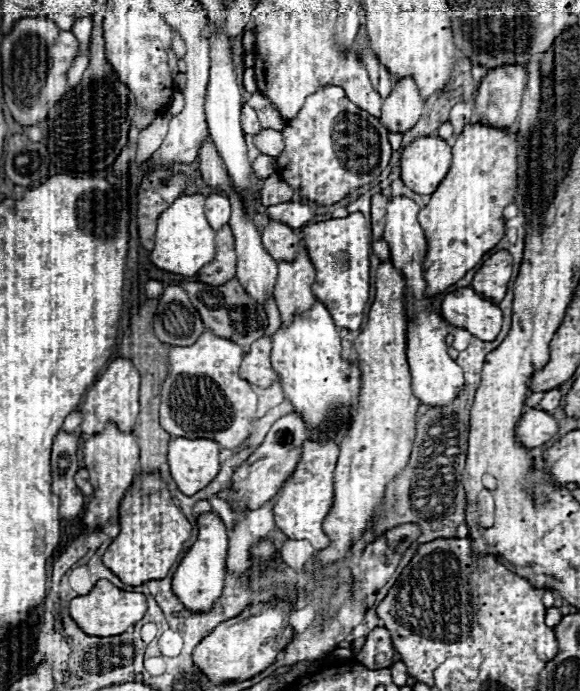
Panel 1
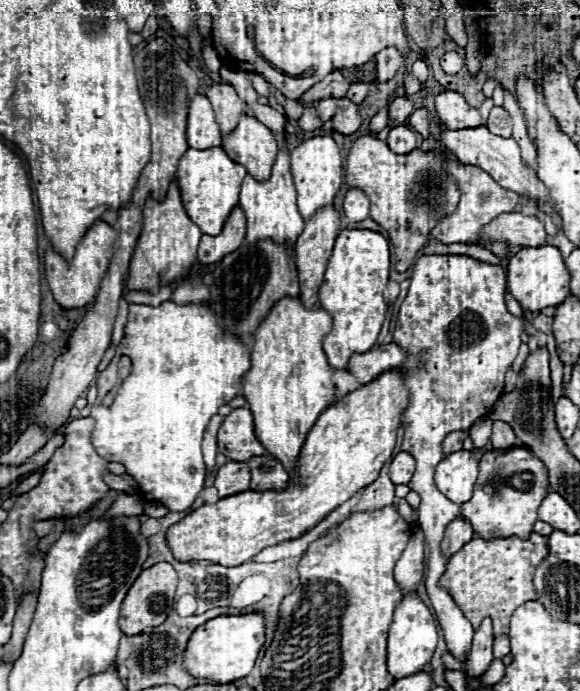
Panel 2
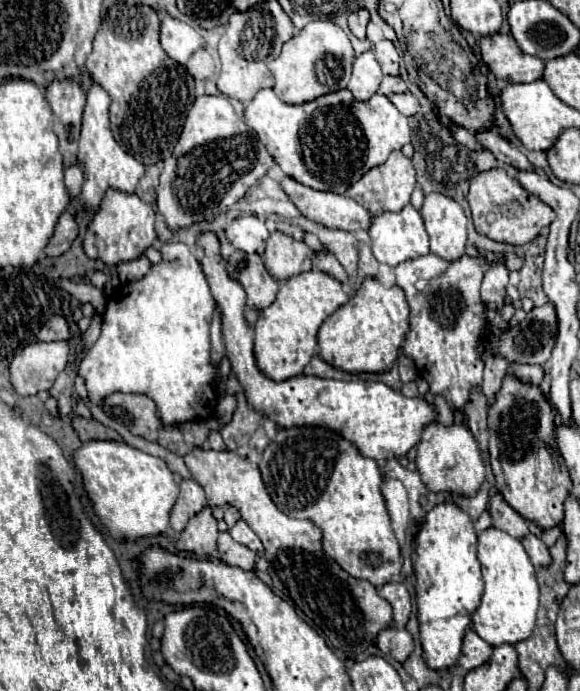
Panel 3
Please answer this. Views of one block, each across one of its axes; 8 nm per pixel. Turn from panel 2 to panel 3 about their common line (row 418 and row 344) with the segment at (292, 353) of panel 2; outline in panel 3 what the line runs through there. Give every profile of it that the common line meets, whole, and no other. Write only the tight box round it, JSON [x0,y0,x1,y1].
[254,268,348,382]

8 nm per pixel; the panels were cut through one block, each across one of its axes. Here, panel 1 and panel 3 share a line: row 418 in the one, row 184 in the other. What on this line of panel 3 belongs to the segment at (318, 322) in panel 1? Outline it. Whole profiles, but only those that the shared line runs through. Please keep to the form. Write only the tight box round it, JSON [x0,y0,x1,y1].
[244,88,410,194]

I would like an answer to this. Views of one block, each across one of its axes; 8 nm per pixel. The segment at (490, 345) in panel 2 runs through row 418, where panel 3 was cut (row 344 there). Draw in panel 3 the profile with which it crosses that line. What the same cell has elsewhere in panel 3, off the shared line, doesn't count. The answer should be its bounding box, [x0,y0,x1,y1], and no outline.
[396,254,498,410]

